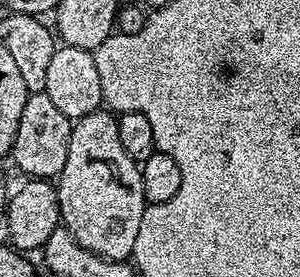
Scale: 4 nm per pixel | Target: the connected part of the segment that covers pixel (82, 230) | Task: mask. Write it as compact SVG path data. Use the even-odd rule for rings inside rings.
M97 110L86 114L81 120L75 121L72 125L72 133L70 134L70 154L66 158L66 166L62 166L56 184L56 193L58 194L58 202L60 203L60 218L63 227L70 230L70 234L77 242L86 250L90 250L94 254L98 254L107 260L123 260L127 261L134 250L134 238L138 238L138 225L142 222L142 214L146 207L144 191L142 190L142 174L140 173L140 164L134 158L130 158L130 154L126 154L122 142L118 142L118 122L116 116L108 110Z

